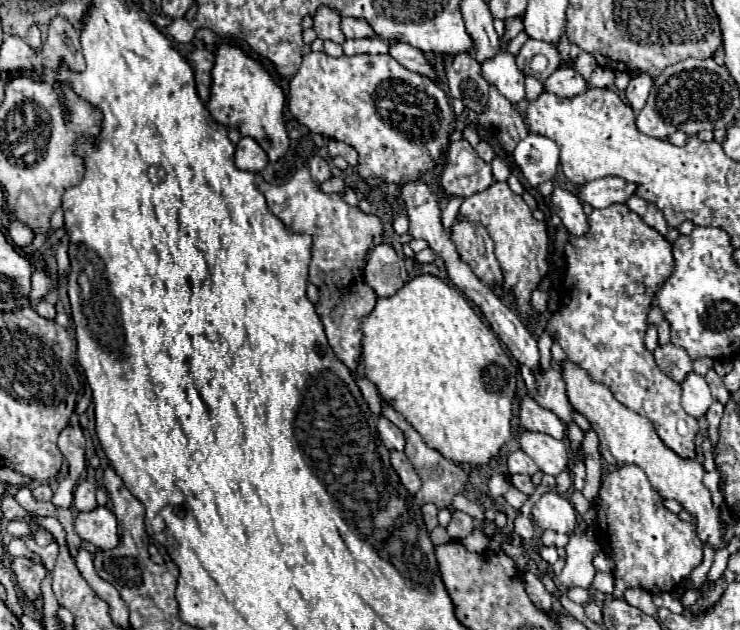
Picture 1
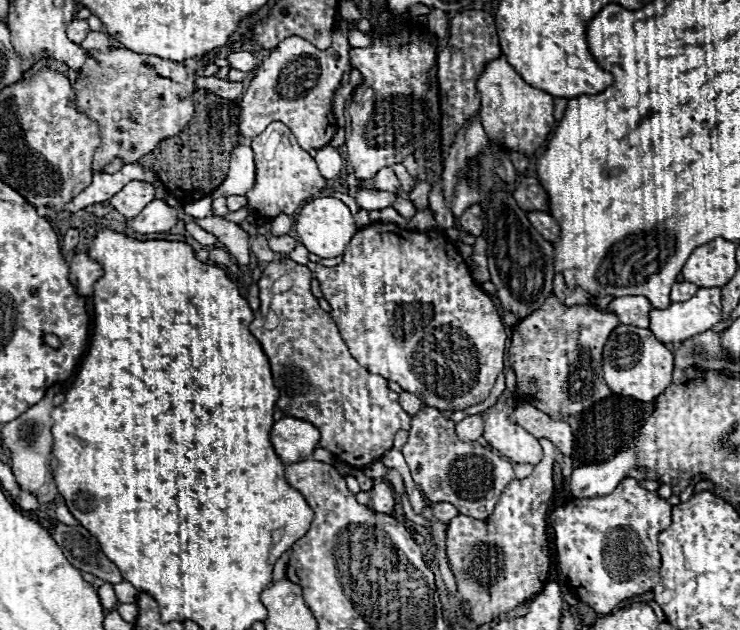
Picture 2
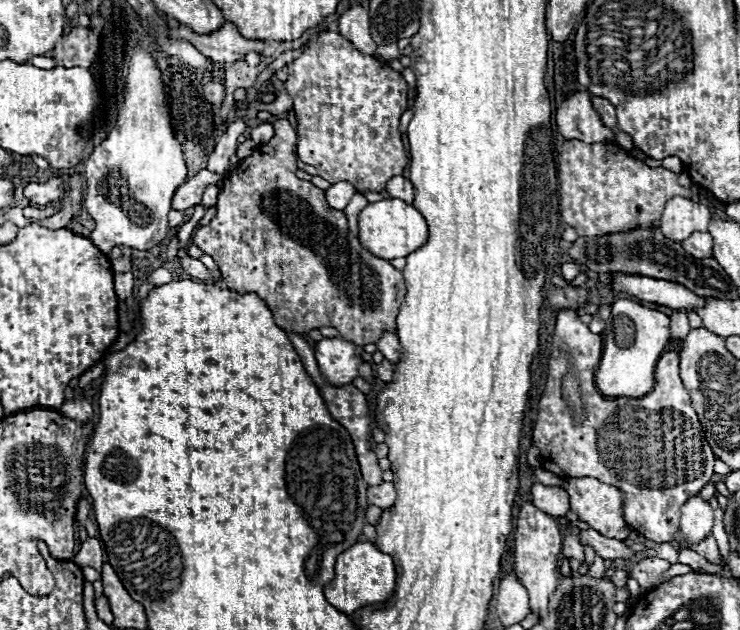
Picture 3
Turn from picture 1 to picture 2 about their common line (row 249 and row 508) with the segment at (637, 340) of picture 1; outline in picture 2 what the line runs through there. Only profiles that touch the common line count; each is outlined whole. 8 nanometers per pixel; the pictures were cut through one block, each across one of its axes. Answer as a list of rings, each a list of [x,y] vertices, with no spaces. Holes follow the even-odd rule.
[[[624,478],[608,496],[574,499],[572,503],[562,506],[562,510],[552,512],[550,522],[556,534],[558,564],[562,574],[568,576],[578,600],[594,608],[598,614],[608,614],[620,602],[652,590],[658,584],[660,570],[658,534],[670,526],[670,510],[672,506],[664,498],[658,498],[656,492],[648,492],[638,486],[634,478]]]

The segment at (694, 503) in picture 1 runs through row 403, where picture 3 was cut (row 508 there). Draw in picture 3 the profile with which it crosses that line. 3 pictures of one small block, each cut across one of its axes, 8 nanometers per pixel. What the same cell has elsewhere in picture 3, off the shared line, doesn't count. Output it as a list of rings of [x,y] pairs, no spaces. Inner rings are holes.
[[[566,478],[564,490],[570,496],[570,510],[578,514],[582,522],[598,530],[600,534],[606,534],[608,538],[618,538],[626,540],[628,534],[632,532],[630,526],[622,518],[622,492],[606,482],[600,482],[598,478]]]

